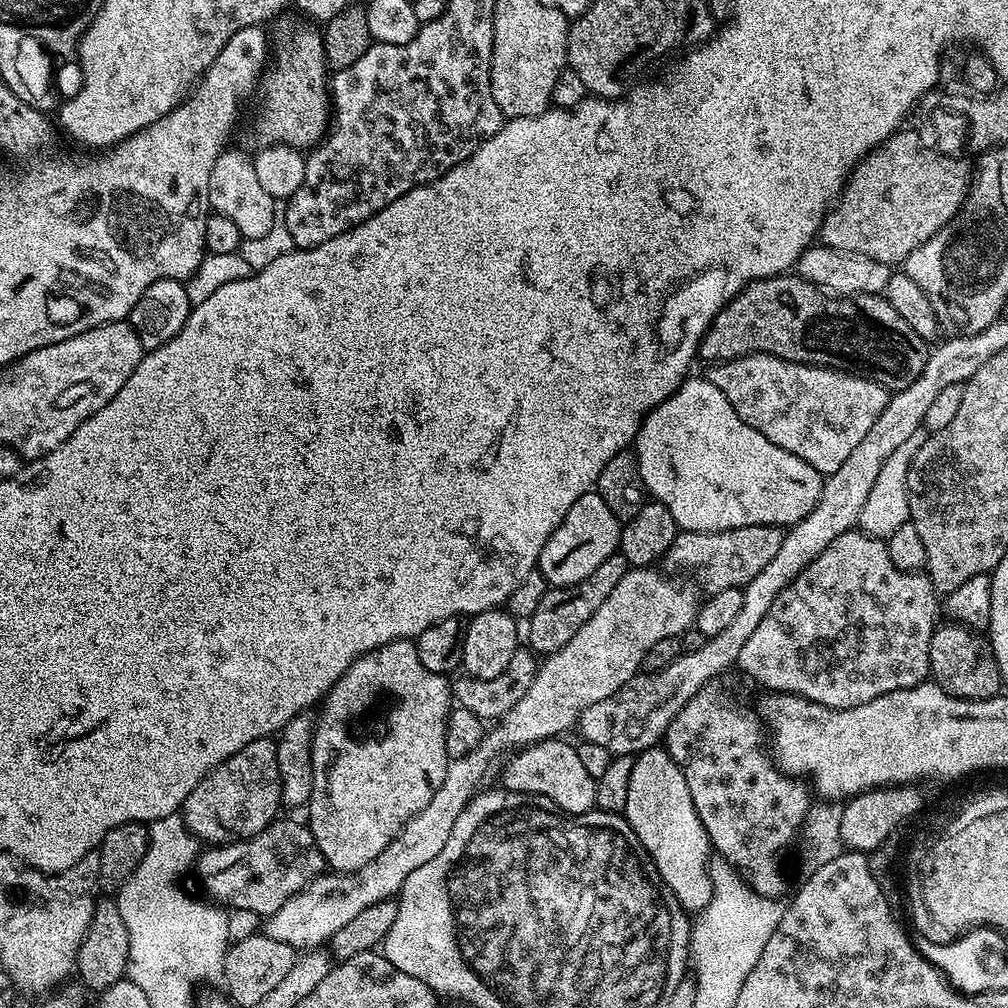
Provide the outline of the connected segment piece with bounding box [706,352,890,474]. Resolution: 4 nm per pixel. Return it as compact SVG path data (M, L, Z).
M753 352L750 356L743 356L737 360L725 360L711 365L706 372L706 379L734 406L738 418L754 430L766 434L774 446L782 446L790 454L810 462L814 470L827 474L838 470L842 462L846 462L854 446L862 442L862 437L874 426L878 414L888 405L889 391L882 387L878 381L870 380L863 374L853 374L848 370L835 368L822 368L814 364L795 364L777 356L768 356L765 352Z

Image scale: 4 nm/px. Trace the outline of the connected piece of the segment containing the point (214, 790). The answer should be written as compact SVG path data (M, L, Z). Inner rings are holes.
M265 738L250 742L250 746L242 746L240 752L226 758L226 762L202 778L202 782L190 790L182 815L184 825L197 841L208 846L219 846L257 836L266 825L277 819L279 808L282 808L282 801L278 750L275 739Z

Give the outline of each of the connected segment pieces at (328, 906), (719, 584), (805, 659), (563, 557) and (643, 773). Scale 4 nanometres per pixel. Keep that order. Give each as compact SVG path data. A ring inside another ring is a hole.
M655 567L632 568L624 575L622 582L614 586L610 598L606 598L606 602L602 602L602 606L594 610L590 622L586 622L582 630L578 630L578 634L574 634L574 638L570 638L570 642L562 646L562 650L547 657L537 667L534 683L530 685L530 690L526 690L526 694L522 694L518 706L511 708L498 722L493 723L485 731L482 742L478 742L478 746L474 746L470 754L449 759L446 778L442 778L442 786L434 794L434 798L430 798L430 802L417 816L404 823L404 829L386 846L386 850L382 850L382 854L378 854L378 858L366 862L366 866L362 866L358 872L317 876L302 891L294 894L294 898L290 898L286 906L282 906L282 910L278 910L263 921L263 935L278 938L278 942L286 942L297 950L319 949L327 945L332 936L338 934L342 926L346 926L346 922L351 922L357 914L362 914L362 910L374 906L374 902L393 899L406 882L406 878L410 878L410 874L414 874L418 866L426 866L426 862L430 862L430 858L435 858L442 851L442 846L446 846L446 841L450 839L450 830L454 830L454 822L458 822L458 814L466 810L468 801L476 795L481 787L480 779L483 778L484 771L491 766L495 756L502 755L507 748L515 749L517 746L536 744L540 740L563 737L567 728L577 727L582 713L590 706L594 706L594 702L610 698L641 671L646 650L650 650L654 642L662 642L662 638L671 636L679 638L684 631L693 627L698 607L695 590L688 584L660 580L656 571Z
M775 524L742 526L729 532L681 531L670 546L666 564L680 572L700 568L700 580L708 594L731 588L743 589L754 574L759 574L774 559L774 554L778 554L784 533L785 529Z
M853 530L834 538L834 542L830 542L830 546L826 546L826 550L822 550L822 554L818 554L818 558L814 558L814 562L810 562L810 566L806 566L806 570L802 570L802 574L798 574L798 578L794 578L794 582L790 582L790 586L786 586L782 594L778 594L778 598L774 598L774 604L770 606L770 610L766 610L766 618L762 618L758 630L754 630L752 637L746 641L738 668L741 668L754 683L761 684L764 690L772 694L789 692L792 696L801 696L810 702L818 702L831 708L862 706L862 702L874 702L874 698L882 694L913 688L929 679L932 671L930 642L938 627L936 612L938 616L938 593L928 575L920 570L903 572L901 568L894 566L894 562L890 562L888 545L883 539Z
M589 490L566 510L566 518L550 534L546 546L542 546L542 554L538 570L544 575L544 581L554 588L569 588L582 578L594 574L606 558L617 555L620 546L620 529L622 521L610 514L610 506L602 502L602 498L594 490Z
M657 746L654 748L647 748L645 752L639 753L639 755L633 759L632 773L630 774L630 794L626 794L626 806L624 807L622 815L624 819L627 820L628 825L630 825L634 830L634 834L638 834L638 842L640 845L643 846L644 849L646 849L650 854L650 858L654 862L654 866L660 875L661 885L663 885L671 896L673 896L675 900L680 903L680 907L683 908L685 912L689 914L699 914L701 910L710 902L710 894L712 893L712 879L708 873L710 867L710 845L708 842L708 835L702 826L702 822L698 818L696 807L690 798L690 786L686 786L686 778L682 774L682 770L675 764L674 761L672 761L670 754L665 752L663 747Z

